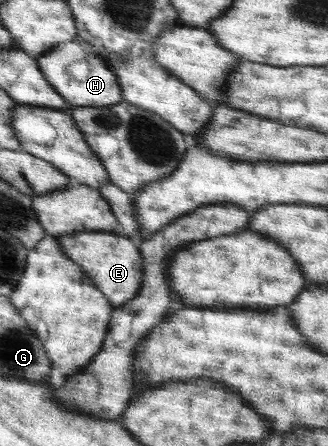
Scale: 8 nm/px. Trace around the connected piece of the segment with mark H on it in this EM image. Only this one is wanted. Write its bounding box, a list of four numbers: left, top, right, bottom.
[35,39,123,106]

